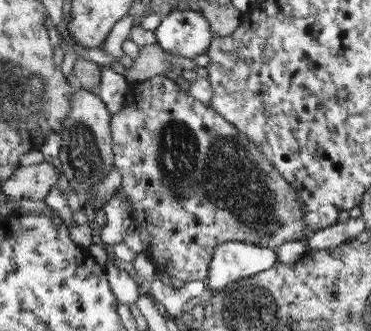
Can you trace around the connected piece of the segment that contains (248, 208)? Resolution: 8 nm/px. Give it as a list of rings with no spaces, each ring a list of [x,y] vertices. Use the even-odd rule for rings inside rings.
[[[164,74],[154,75],[145,81],[139,82],[139,85],[131,85],[129,91],[124,96],[124,106],[110,119],[110,131],[113,133],[113,148],[115,153],[115,169],[122,175],[122,190],[125,197],[131,202],[131,218],[135,227],[141,231],[142,243],[147,254],[153,259],[153,265],[157,270],[157,275],[168,273],[172,277],[177,277],[181,281],[206,281],[209,277],[211,261],[217,247],[229,241],[239,241],[249,244],[259,244],[263,247],[277,248],[283,243],[300,241],[305,238],[309,228],[306,225],[305,216],[303,215],[303,201],[299,199],[299,192],[285,180],[273,165],[267,161],[263,152],[259,151],[250,139],[243,137],[232,123],[229,123],[213,107],[195,99],[193,96],[185,94],[179,86],[170,80]]]

